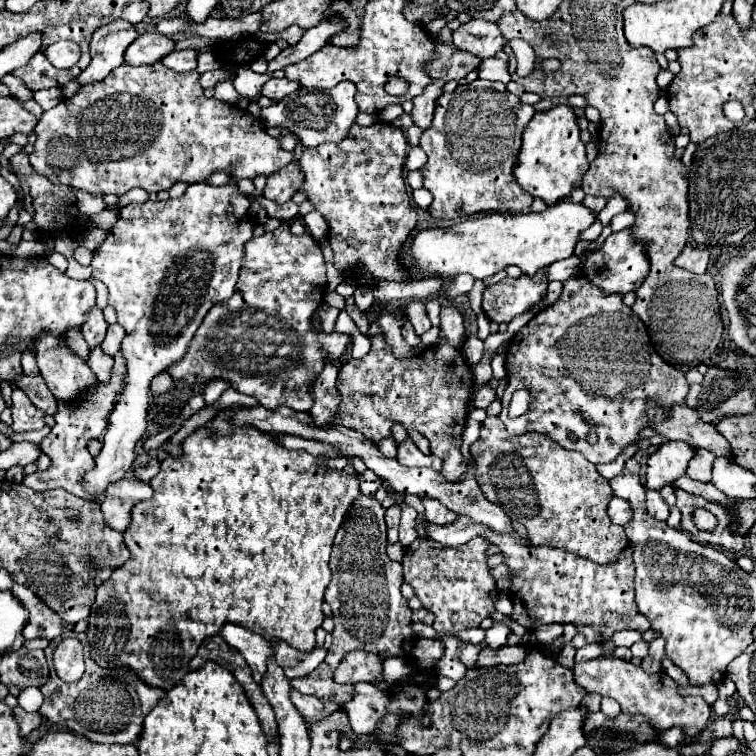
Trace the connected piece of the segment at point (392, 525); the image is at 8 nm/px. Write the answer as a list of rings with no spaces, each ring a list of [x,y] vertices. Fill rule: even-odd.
[[[393,504],[391,508],[387,508],[387,514],[385,514],[385,522],[387,522],[387,532],[389,532],[389,544],[397,542],[399,518],[401,518],[401,506],[399,506],[399,504]]]

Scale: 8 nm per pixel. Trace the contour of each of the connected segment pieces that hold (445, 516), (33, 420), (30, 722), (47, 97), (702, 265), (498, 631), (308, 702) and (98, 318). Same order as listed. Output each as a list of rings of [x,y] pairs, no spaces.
[[[425,496],[423,498],[423,506],[425,506],[425,518],[433,524],[449,524],[457,518],[457,514],[453,514],[451,510],[447,510],[445,506],[441,506],[441,502],[437,502],[435,498]]]
[[[15,388],[15,390],[13,390],[11,400],[13,400],[13,404],[11,404],[13,424],[11,424],[11,428],[13,428],[15,432],[41,430],[41,428],[45,426],[45,422],[43,422],[43,412],[27,398],[27,394],[25,394],[21,388]]]
[[[15,706],[13,714],[15,714],[15,718],[17,718],[19,726],[21,726],[21,736],[29,736],[45,720],[39,712],[25,712],[21,706]]]
[[[61,88],[35,90],[35,92],[33,92],[33,100],[35,100],[43,110],[49,110],[49,108],[53,108],[53,106],[61,100]]]
[[[685,246],[683,252],[675,258],[675,266],[685,268],[693,274],[705,274],[705,270],[709,266],[709,252],[703,250],[703,248]]]
[[[495,622],[489,630],[487,630],[487,636],[485,636],[485,646],[505,646],[507,644],[507,634],[509,634],[509,626],[503,624],[503,622]]]
[[[291,690],[291,700],[297,706],[297,710],[301,710],[305,722],[309,722],[309,724],[321,722],[323,718],[327,718],[329,714],[339,710],[339,706],[335,702],[315,698],[315,696],[305,696],[305,694],[297,692],[297,690]]]
[[[93,306],[89,312],[87,312],[87,320],[85,324],[81,326],[81,332],[89,344],[89,348],[95,348],[103,342],[105,338],[105,332],[107,332],[107,322],[103,318],[103,310]]]

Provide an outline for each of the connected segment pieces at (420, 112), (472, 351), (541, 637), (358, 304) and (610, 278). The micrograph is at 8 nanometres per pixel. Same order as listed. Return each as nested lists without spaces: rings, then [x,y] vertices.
[[[431,80],[431,84],[425,88],[425,92],[417,98],[413,98],[413,122],[419,126],[419,128],[429,128],[431,126],[431,120],[433,120],[433,112],[435,112],[435,102],[437,98],[443,94],[443,86],[445,82],[441,80]]]
[[[471,334],[463,344],[463,352],[465,352],[465,358],[469,358],[469,364],[479,362],[479,358],[483,354],[483,340],[479,340],[475,334]]]
[[[561,624],[543,625],[534,630],[536,639],[541,643],[550,643],[561,634],[563,634],[563,625]]]
[[[359,286],[355,292],[355,308],[361,312],[367,312],[367,308],[373,304],[373,292],[367,286]]]
[[[631,228],[615,232],[605,240],[601,250],[587,254],[587,264],[583,266],[583,276],[589,278],[589,282],[597,284],[607,294],[613,294],[613,292],[625,294],[625,292],[637,290],[649,274],[649,258],[647,258],[645,246],[647,246],[645,242],[633,238]]]

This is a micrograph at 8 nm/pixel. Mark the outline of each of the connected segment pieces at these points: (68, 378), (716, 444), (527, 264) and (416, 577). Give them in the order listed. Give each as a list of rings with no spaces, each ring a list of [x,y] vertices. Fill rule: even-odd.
[[[41,334],[35,348],[39,372],[55,398],[73,400],[89,386],[97,384],[97,376],[87,366],[87,360],[77,356],[65,338]]]
[[[673,406],[673,418],[657,418],[651,426],[667,440],[693,442],[695,448],[705,448],[717,456],[731,458],[731,446],[725,442],[713,424],[701,422],[701,416],[689,406]]]
[[[561,200],[549,206],[545,212],[527,212],[527,214],[485,214],[473,216],[465,222],[459,222],[449,228],[427,228],[415,234],[411,242],[411,264],[417,272],[425,276],[451,278],[457,274],[471,274],[473,278],[487,278],[503,270],[509,264],[515,264],[523,274],[535,274],[549,264],[569,258],[575,250],[581,230],[593,224],[595,216],[583,204],[571,200]]]
[[[475,536],[459,548],[445,548],[429,538],[417,538],[405,550],[405,582],[415,588],[415,594],[419,596],[423,606],[435,614],[435,630],[459,632],[467,628],[479,628],[481,620],[495,612],[495,600],[499,592],[487,564],[487,550],[491,546],[493,544],[483,536]]]

